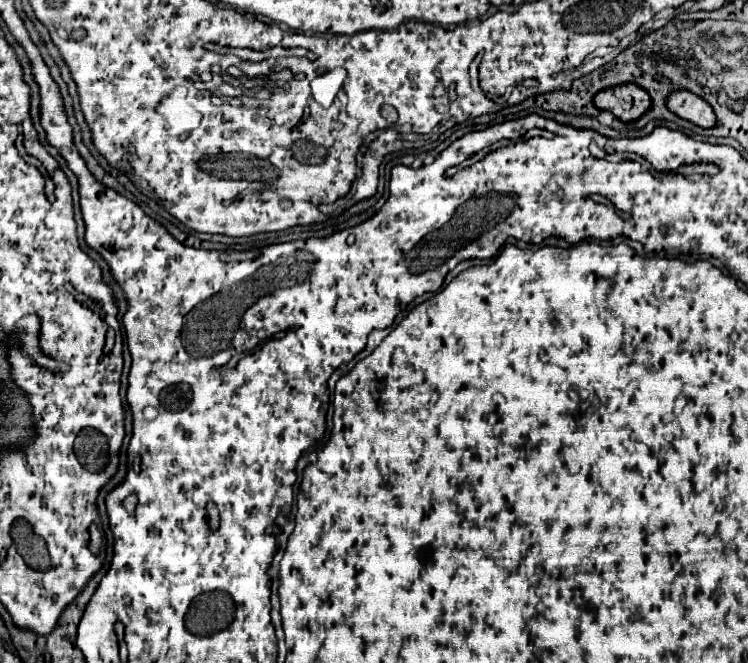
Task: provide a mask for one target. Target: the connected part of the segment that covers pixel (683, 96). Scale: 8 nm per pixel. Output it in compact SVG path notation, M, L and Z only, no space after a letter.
M672 91L672 95L666 99L666 107L678 117L700 127L714 127L716 123L712 107L692 91Z

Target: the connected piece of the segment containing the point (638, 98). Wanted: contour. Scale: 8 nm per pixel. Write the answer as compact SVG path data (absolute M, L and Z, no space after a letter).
M624 83L598 91L594 95L594 105L612 111L622 121L634 121L650 107L650 95L642 87L636 87L636 83Z

